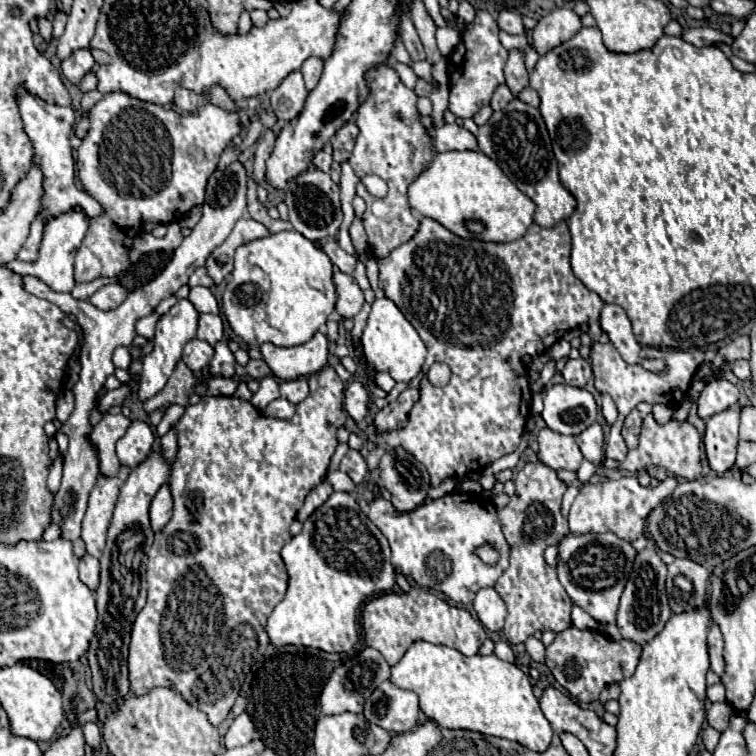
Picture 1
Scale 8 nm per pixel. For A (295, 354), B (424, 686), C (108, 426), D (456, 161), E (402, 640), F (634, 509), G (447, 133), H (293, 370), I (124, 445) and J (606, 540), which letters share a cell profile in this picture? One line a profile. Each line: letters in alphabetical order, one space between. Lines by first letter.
A H
B
C
D
E
F
G
I
J

